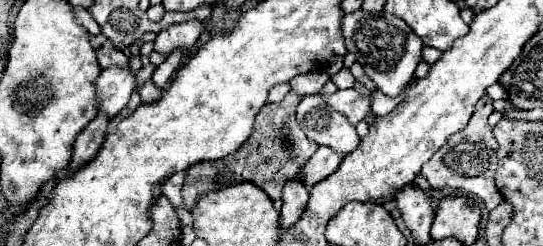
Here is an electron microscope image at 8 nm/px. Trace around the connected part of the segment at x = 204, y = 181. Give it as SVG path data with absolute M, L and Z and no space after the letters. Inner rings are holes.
M291 91L283 101L267 103L259 111L259 115L255 117L251 137L235 153L231 153L223 159L217 159L217 161L199 161L193 167L189 167L187 177L185 177L185 185L183 185L183 207L193 207L195 199L199 195L231 187L239 181L255 183L273 201L281 199L281 191L283 191L285 181L291 179L299 171L299 161L307 161L319 149L319 145L315 141L307 139L307 135L303 133L303 130L295 121L295 111L297 111L297 105L299 105L301 99L303 99L301 95ZM281 125L287 125L291 129L291 135L289 135L287 143L283 143L279 139L279 135L275 135L275 127L279 129Z

